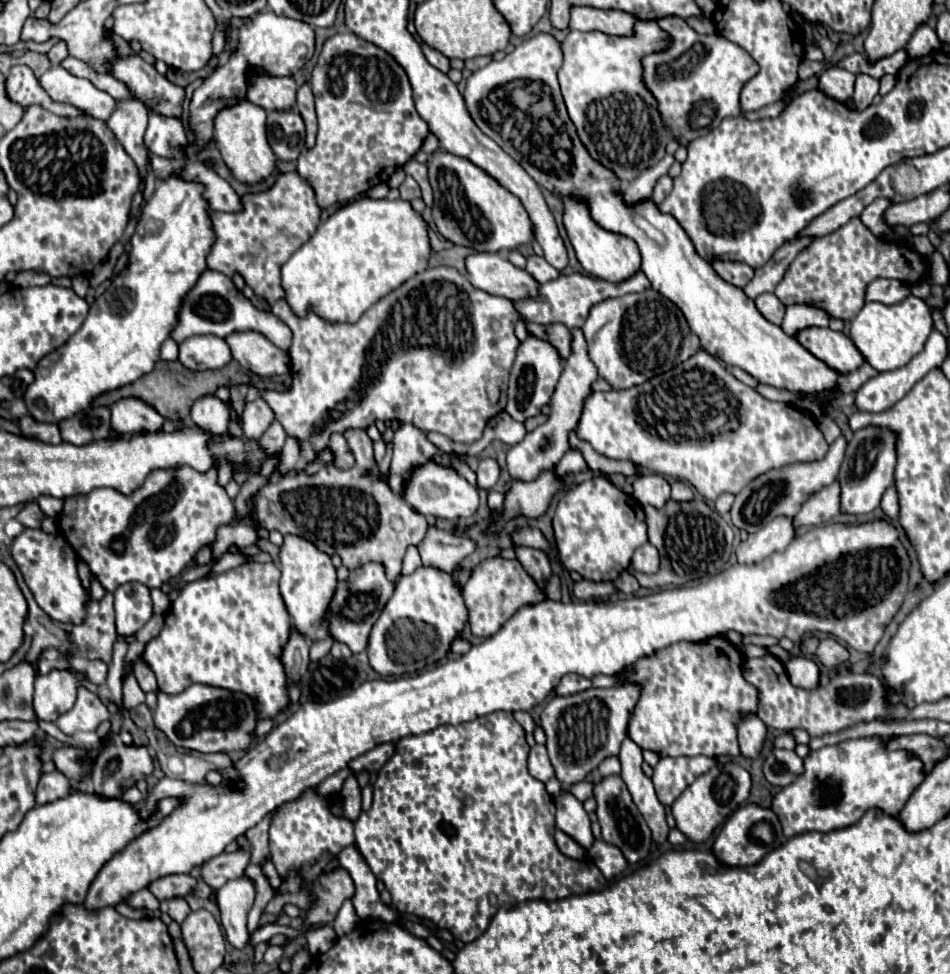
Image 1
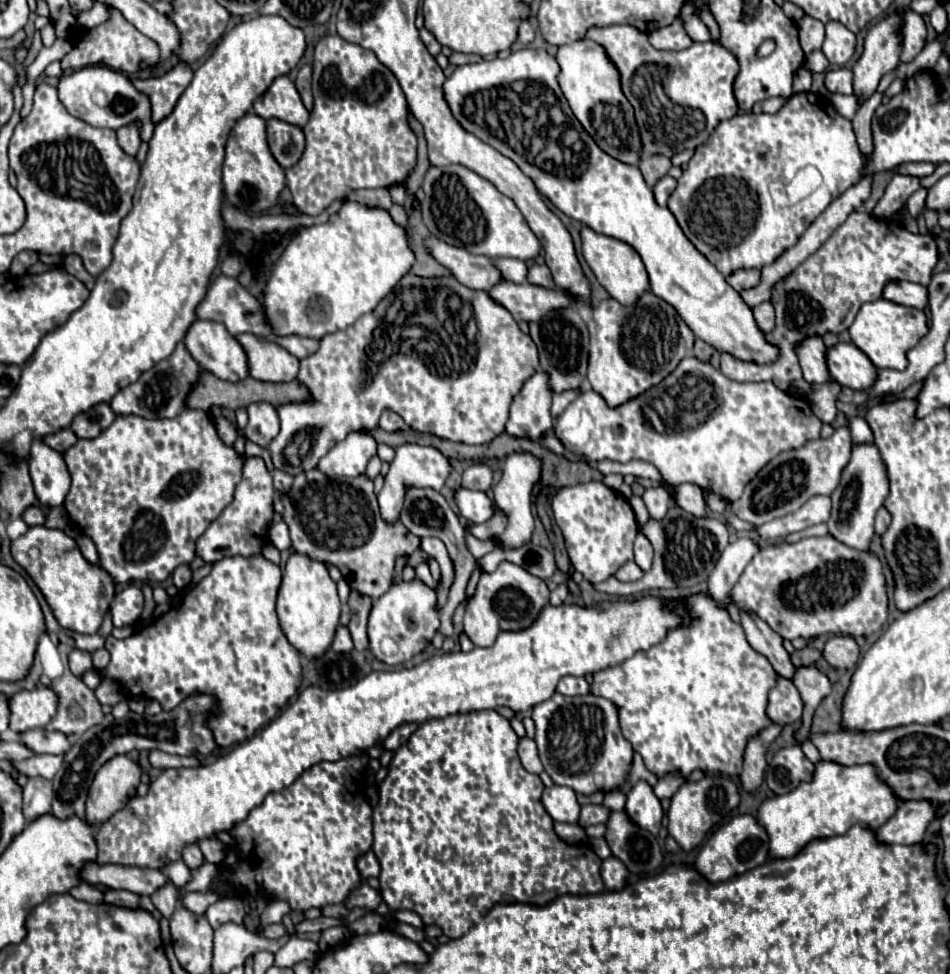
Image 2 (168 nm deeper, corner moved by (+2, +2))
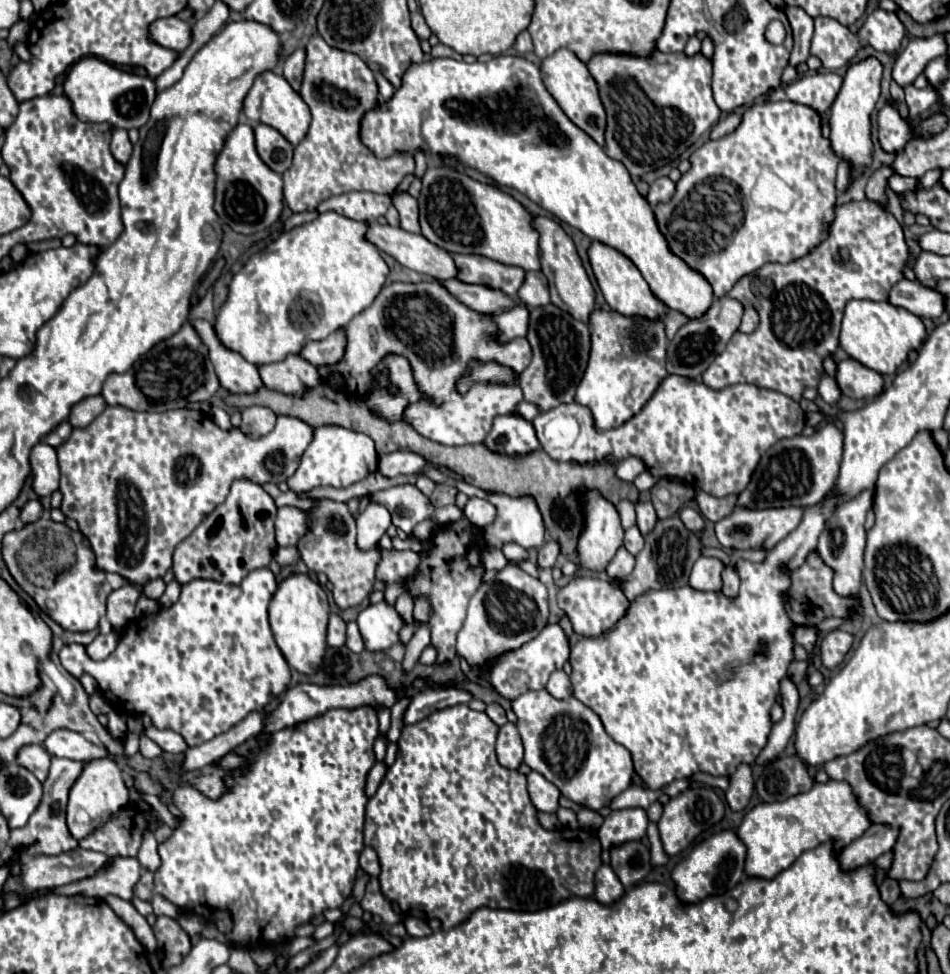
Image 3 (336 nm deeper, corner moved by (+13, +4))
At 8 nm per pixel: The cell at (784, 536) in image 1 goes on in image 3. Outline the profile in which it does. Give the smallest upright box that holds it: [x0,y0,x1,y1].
[689,556,725,592]

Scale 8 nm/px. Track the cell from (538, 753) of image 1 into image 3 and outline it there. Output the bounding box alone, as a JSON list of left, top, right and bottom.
[497,722,523,770]

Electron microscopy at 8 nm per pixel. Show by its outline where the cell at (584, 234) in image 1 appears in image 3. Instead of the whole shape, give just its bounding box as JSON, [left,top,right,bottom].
[587,240,663,320]

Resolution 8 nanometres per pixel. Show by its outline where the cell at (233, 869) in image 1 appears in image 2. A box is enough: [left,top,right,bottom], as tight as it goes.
[182,844,204,868]

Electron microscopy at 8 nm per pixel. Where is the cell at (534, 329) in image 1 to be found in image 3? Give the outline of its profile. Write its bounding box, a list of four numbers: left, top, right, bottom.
[519,304,589,412]

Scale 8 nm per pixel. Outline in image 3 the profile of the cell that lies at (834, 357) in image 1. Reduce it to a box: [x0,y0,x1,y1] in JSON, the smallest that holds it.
[835,358,883,400]

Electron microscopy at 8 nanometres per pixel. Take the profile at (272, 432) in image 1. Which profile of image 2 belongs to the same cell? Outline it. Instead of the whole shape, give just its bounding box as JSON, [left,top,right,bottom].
[196,458,274,564]

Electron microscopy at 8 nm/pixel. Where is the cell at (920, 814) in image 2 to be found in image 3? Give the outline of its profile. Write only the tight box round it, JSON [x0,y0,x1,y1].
[839,824,899,870]

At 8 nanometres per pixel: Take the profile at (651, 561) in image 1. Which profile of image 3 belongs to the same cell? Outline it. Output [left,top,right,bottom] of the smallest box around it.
[625,526,643,556]

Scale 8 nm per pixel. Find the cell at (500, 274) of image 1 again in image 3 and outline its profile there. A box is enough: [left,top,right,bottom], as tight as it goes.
[367,222,457,280]

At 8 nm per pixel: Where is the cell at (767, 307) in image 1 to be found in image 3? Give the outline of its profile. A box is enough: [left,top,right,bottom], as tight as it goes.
[739,306,759,334]

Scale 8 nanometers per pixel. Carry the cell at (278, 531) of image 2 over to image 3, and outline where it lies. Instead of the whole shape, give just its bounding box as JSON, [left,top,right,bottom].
[275,506,307,546]

